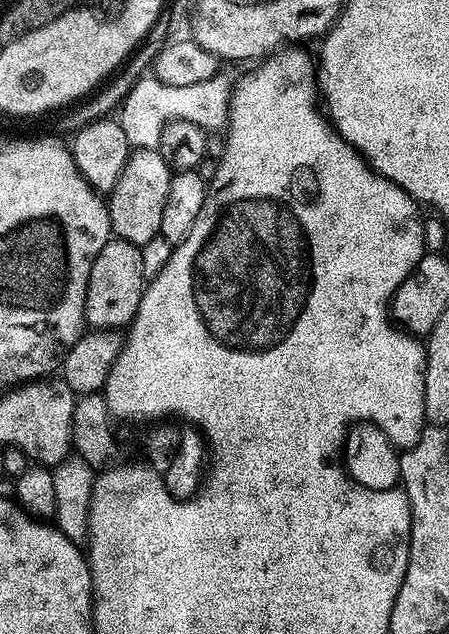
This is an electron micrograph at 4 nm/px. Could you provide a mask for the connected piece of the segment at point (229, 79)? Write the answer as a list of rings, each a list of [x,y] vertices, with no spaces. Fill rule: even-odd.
[[[235,62],[219,66],[211,80],[193,83],[190,86],[172,87],[153,75],[145,75],[135,82],[132,90],[124,93],[124,103],[119,106],[118,120],[132,149],[154,149],[160,144],[160,131],[167,121],[186,119],[200,129],[213,131],[227,124],[228,101],[232,86],[240,75]]]

